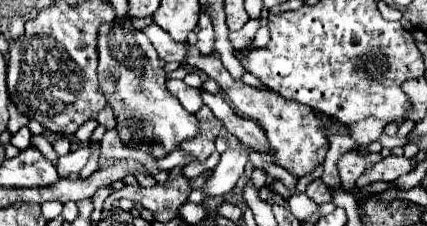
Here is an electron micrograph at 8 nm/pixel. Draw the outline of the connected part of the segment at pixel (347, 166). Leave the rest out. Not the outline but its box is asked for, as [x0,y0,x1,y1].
[337,150,381,188]

